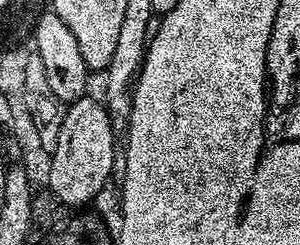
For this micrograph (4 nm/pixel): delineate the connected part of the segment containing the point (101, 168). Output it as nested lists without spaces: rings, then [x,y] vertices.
[[[87,95],[66,105],[64,123],[50,157],[50,189],[66,207],[86,207],[114,173],[114,125],[101,100]]]

